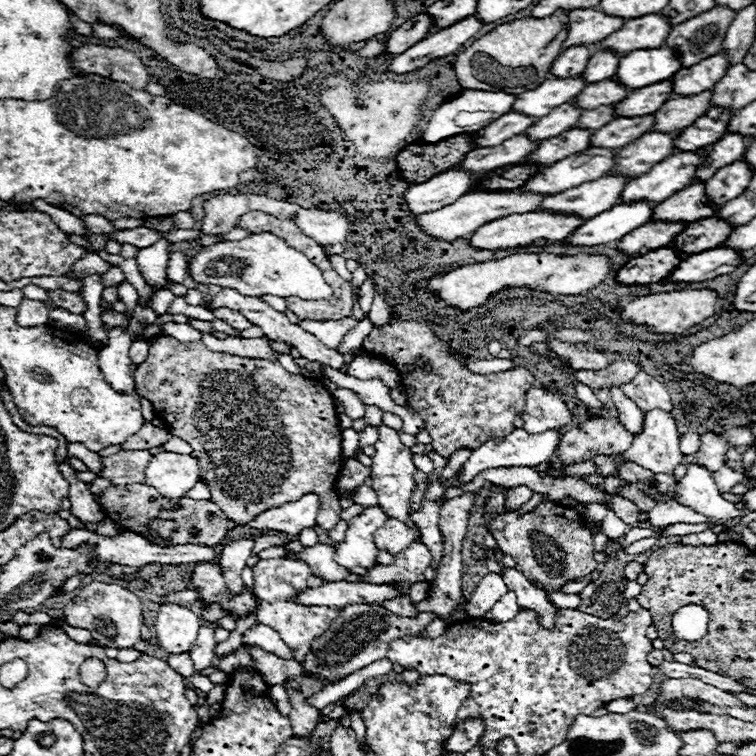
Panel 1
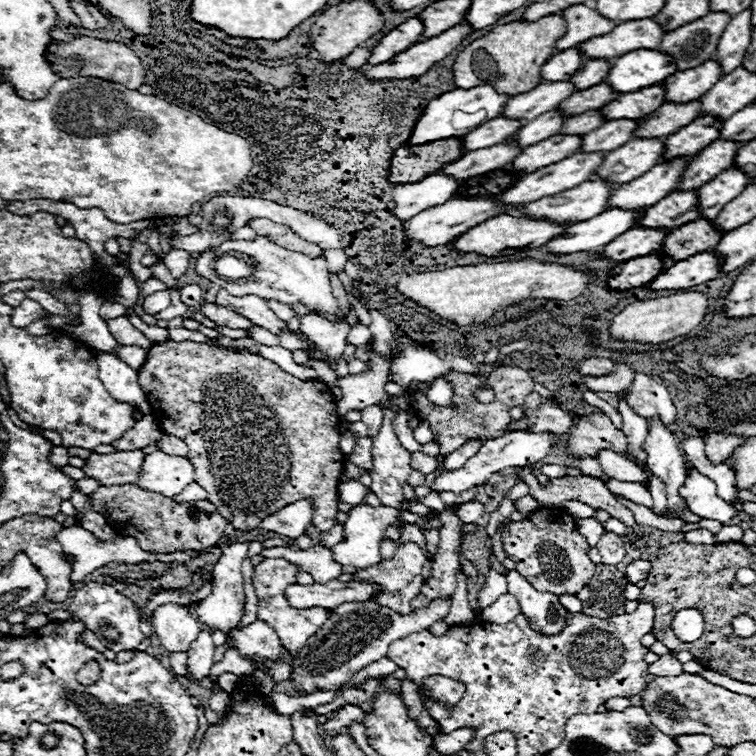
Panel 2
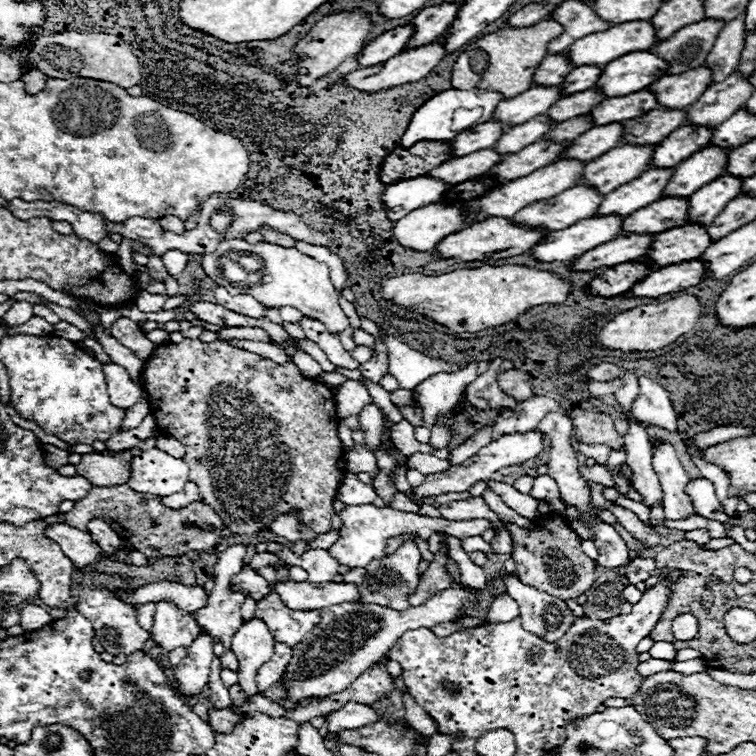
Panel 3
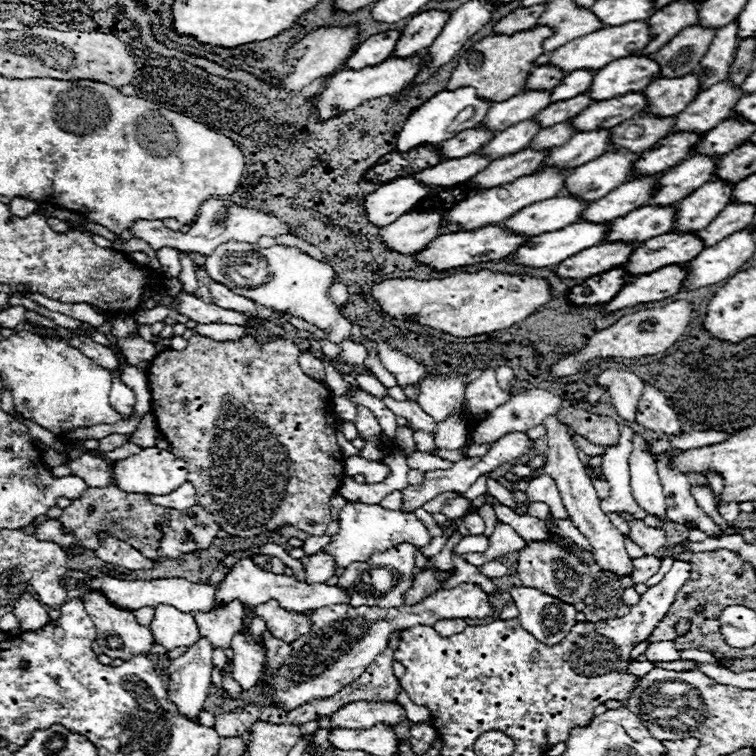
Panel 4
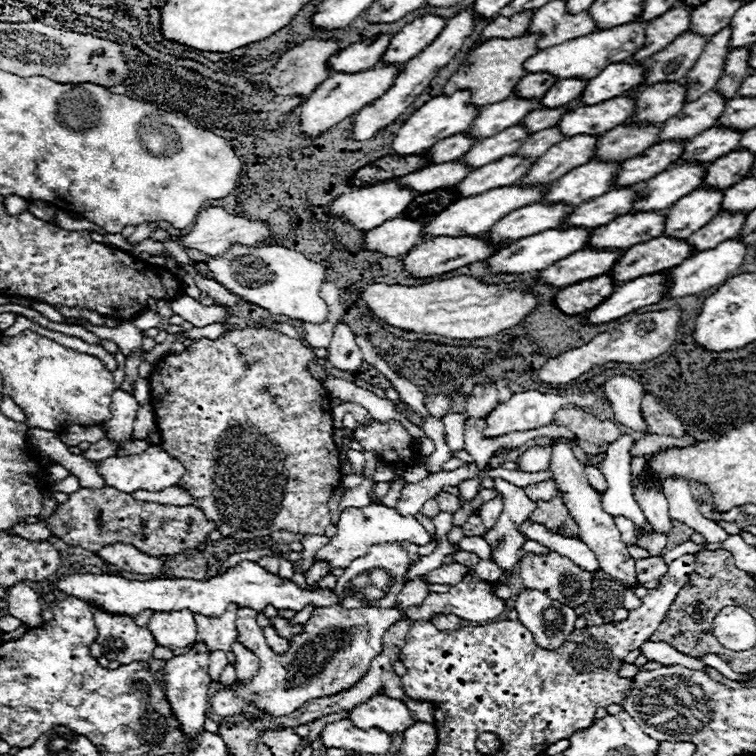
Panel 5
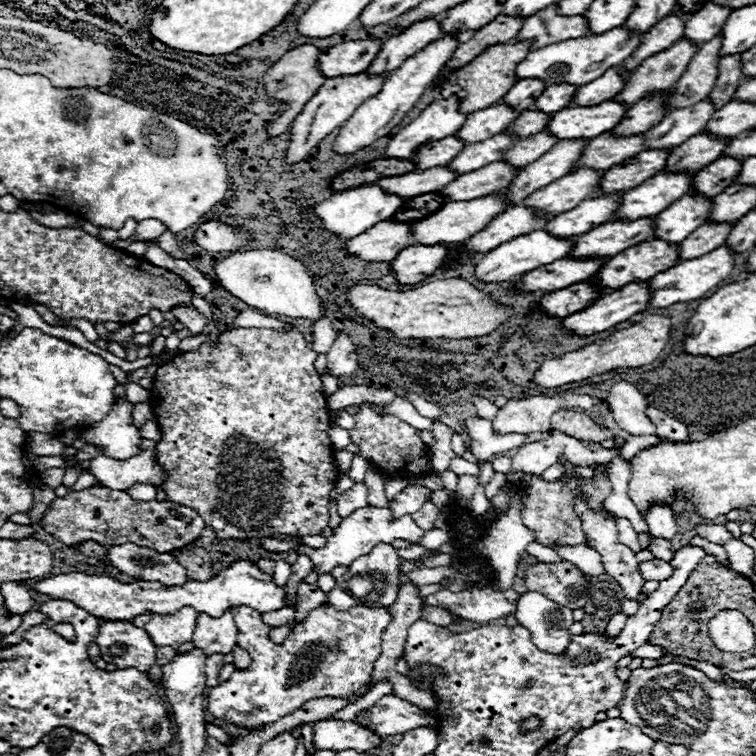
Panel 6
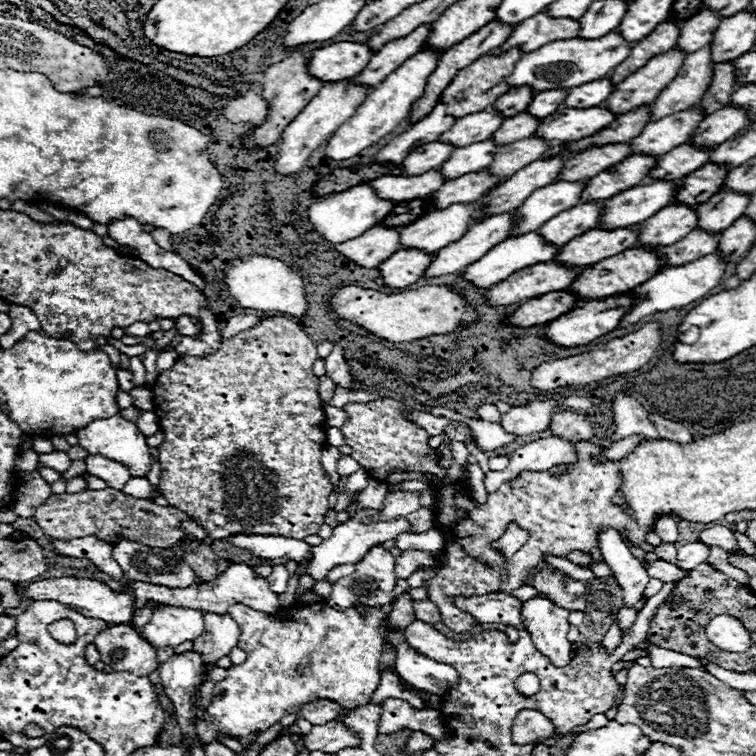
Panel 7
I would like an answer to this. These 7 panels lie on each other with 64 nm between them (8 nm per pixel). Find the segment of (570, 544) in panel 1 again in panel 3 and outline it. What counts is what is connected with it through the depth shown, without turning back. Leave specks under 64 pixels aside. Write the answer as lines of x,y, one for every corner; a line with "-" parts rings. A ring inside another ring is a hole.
550,514
548,518
542,518
538,530
532,532
510,524
510,532
514,538
512,558
516,562
516,574
528,586
546,590
548,594
554,594
562,600
576,600
596,580
596,564
582,552
578,536
566,528
566,518

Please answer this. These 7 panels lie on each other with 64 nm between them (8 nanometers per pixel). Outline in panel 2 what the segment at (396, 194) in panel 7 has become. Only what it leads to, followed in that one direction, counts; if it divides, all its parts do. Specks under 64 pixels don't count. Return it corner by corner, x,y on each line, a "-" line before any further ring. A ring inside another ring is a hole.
498,144
490,146
490,150
474,150
474,154
464,154
458,162
450,162
450,166
444,166
438,172
452,176
454,180
466,180
510,164
518,156
518,152
518,146

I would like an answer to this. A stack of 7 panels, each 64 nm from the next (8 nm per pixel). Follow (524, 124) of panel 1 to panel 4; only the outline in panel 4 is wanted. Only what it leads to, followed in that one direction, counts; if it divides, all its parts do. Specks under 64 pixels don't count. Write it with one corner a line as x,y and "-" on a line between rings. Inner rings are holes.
464,130
462,134
450,138
450,142
442,142
438,144
438,152
442,156
442,160
450,160
450,158
464,158
474,154
480,146
484,146
490,138
494,138
494,134
486,134
486,130

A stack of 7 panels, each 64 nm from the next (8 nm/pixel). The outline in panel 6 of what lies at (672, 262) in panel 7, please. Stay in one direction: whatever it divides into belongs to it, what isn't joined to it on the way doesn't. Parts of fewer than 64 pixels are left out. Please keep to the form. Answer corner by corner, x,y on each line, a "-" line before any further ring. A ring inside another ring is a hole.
730,224
730,226
714,226
714,230
710,230
710,226
700,226
698,230
694,230
694,234
690,234
690,238
686,238
686,242
678,244
680,262
698,258
698,256
708,254
708,252
716,250
718,246
722,246
722,242
726,240
732,226
734,224

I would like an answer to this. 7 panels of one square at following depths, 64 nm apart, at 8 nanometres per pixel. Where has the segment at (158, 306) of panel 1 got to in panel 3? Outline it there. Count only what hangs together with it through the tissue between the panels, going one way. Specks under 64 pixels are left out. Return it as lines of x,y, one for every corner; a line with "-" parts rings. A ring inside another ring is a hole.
140,290
136,294
136,302
134,304
142,312
158,312
158,310
162,310
166,300
168,300
168,296
156,296
156,294
148,294
148,292

